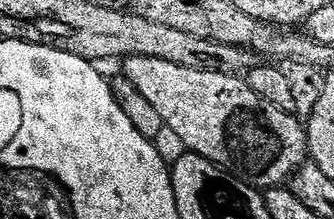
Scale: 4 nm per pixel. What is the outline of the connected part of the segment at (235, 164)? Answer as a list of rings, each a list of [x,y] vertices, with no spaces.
[[[130,56],[123,59],[122,66],[124,66],[124,70],[122,70],[123,77],[128,78],[130,84],[134,84],[134,88],[138,88],[138,92],[142,92],[142,96],[146,96],[146,101],[158,111],[158,116],[162,116],[165,126],[174,128],[174,133],[182,139],[182,144],[186,144],[188,153],[197,154],[206,160],[210,160],[216,166],[227,170],[233,178],[240,179],[247,186],[254,186],[261,192],[283,187],[309,157],[308,131],[305,123],[295,113],[282,108],[274,108],[274,104],[262,100],[258,96],[258,92],[251,90],[243,77],[234,74],[223,74],[222,72],[202,72],[198,68],[182,68],[182,64],[170,64],[170,60],[154,60],[154,56]]]

